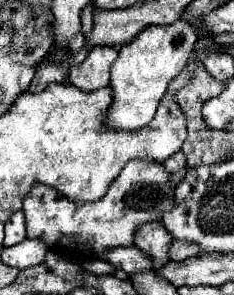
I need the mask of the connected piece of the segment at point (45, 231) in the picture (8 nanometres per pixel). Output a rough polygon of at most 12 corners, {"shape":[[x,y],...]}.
{"shape":[[130,160],[96,202],[48,186],[24,198],[26,236],[66,256],[134,246],[174,208],[164,164]]}

